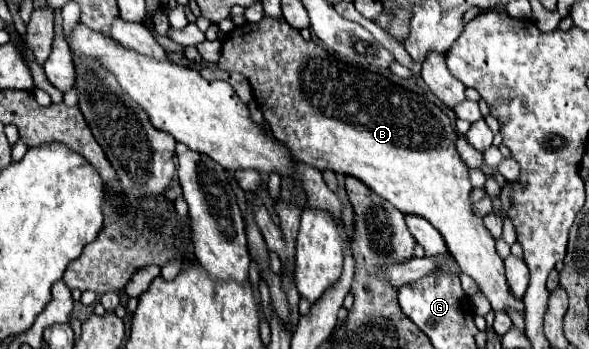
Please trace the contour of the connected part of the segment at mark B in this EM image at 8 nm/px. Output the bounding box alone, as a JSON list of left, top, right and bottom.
[218,17,524,313]

